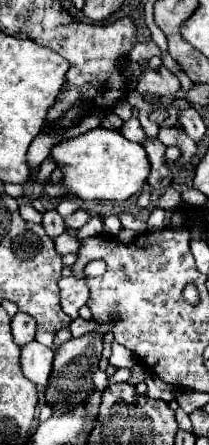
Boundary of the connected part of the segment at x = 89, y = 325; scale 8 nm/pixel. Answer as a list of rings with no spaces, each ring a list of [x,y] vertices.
[[[74,319],[72,323],[70,323],[70,333],[72,333],[72,337],[82,337],[82,335],[86,335],[86,333],[90,333],[90,331],[108,331],[108,327],[104,327],[104,325],[100,325],[100,323],[96,323],[96,321],[84,321],[84,319]]]

